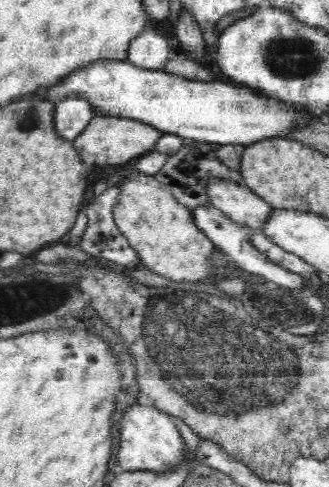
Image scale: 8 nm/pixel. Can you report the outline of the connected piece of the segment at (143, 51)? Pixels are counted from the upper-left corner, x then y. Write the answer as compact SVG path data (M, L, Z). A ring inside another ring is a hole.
M144 30L131 42L125 60L138 68L162 69L172 56L168 40L158 30Z

